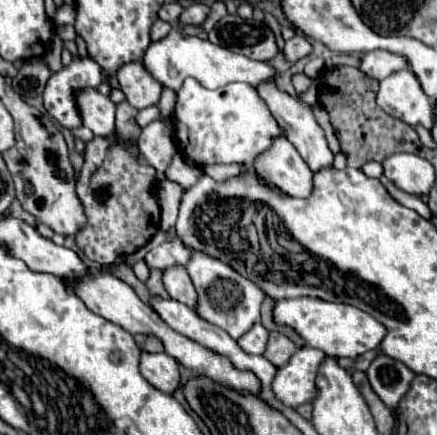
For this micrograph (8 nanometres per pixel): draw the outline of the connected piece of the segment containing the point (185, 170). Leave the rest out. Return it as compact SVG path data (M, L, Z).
M176 154L174 160L170 162L168 170L166 170L166 178L182 184L182 188L190 188L198 182L202 172L204 172L202 166L196 166L196 162L192 162L190 158L184 158L182 154Z

